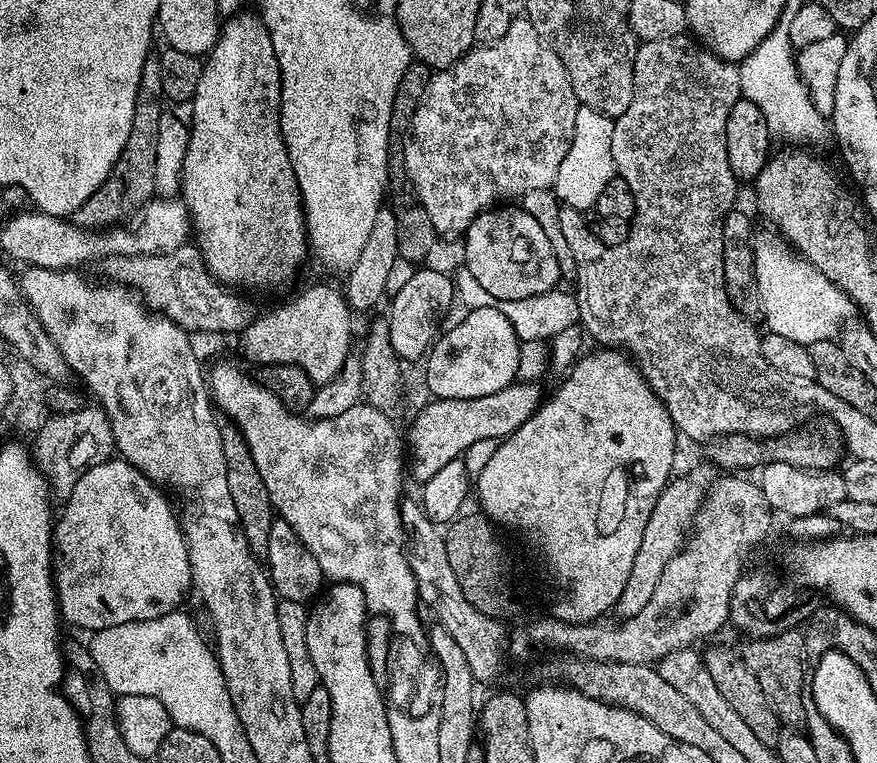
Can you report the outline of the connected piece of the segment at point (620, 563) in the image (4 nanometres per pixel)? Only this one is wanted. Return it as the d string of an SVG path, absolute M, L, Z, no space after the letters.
M532 415L525 424L517 423L510 438L499 441L487 456L489 461L474 480L474 492L480 495L483 515L493 524L505 526L513 533L518 528L532 532L536 544L544 552L560 552L552 560L572 560L572 564L560 564L560 576L568 584L568 604L558 604L558 616L570 623L590 623L607 617L615 609L618 598L638 546L642 546L642 534L646 534L646 522L650 522L652 505L658 502L659 494L650 482L636 488L633 480L619 480L617 484L560 484L560 468L636 468L636 464L616 464L614 438L606 431L606 420L535 420Z

